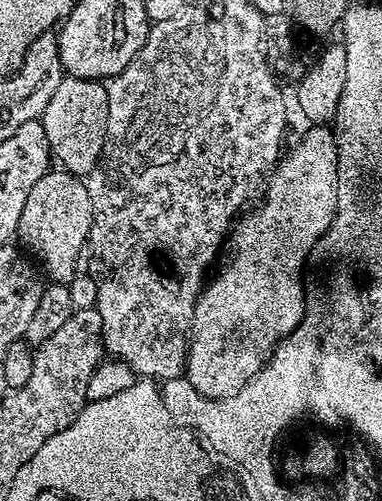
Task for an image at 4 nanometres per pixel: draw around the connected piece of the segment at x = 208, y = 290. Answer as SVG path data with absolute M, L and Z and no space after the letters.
M311 125L307 129L308 131L303 135L304 139L292 149L291 155L284 154L276 163L273 174L268 178L265 194L258 204L258 207L260 206L259 212L256 215L244 214L242 219L234 226L229 236L229 250L226 252L226 255L228 254L227 264L223 268L220 266L214 272L214 275L216 274L215 280L213 280L213 275L210 282L199 292L199 300L195 302L195 321L191 325L191 334L189 336L185 377L191 382L193 389L197 389L197 393L201 393L207 399L224 399L241 393L239 388L239 363L247 363L247 371L255 371L256 365L261 362L261 357L265 354L265 348L271 347L274 339L279 339L280 333L290 327L296 314L301 309L302 302L299 296L299 286L297 285L297 265L303 260L303 250L313 242L313 236L319 235L319 230L327 227L331 197L335 191L335 151L327 143L327 138L331 136L332 132L323 125Z

